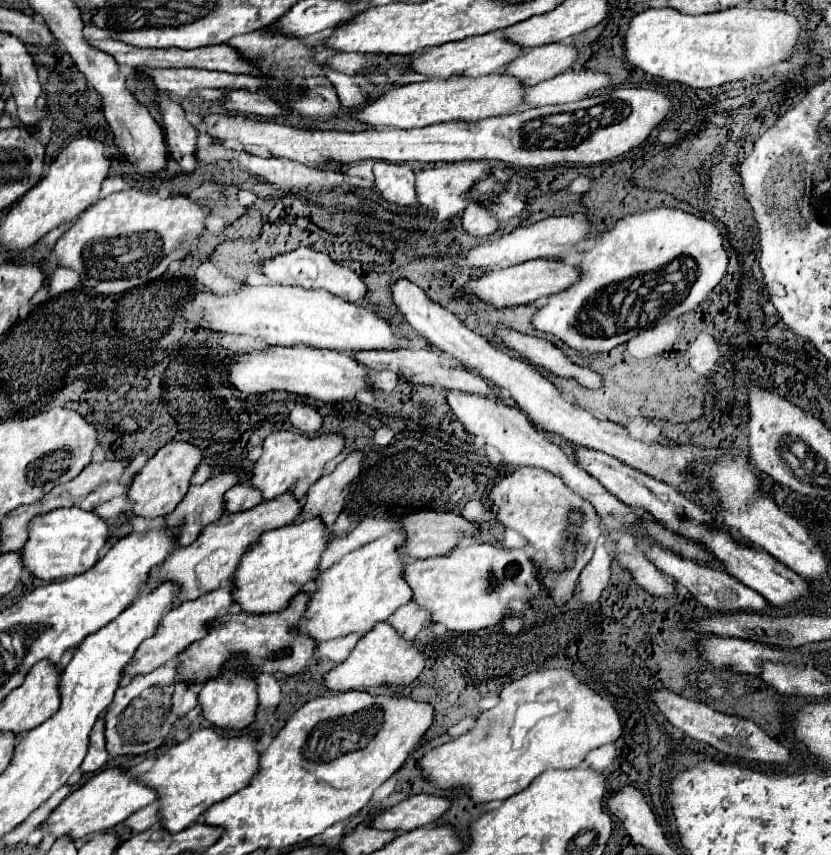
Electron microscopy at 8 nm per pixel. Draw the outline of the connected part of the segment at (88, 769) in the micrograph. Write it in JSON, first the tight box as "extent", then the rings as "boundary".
{"extent":[80,717,108,775],"boundary":[[[100,717],[96,721],[96,725],[92,727],[88,753],[86,753],[86,757],[84,757],[82,765],[80,765],[80,771],[84,775],[92,775],[92,773],[100,771],[106,761],[108,761],[108,753],[106,753],[106,741],[104,741],[104,719]]]}

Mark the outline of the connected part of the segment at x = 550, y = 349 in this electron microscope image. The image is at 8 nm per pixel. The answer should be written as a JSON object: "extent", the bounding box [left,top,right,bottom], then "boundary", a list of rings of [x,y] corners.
{"extent":[498,329,602,389],"boundary":[[[500,329],[498,335],[504,339],[506,347],[510,347],[512,351],[518,351],[530,363],[534,363],[542,369],[548,369],[556,377],[576,379],[580,385],[584,385],[588,389],[602,387],[600,375],[596,375],[590,369],[574,365],[556,345],[552,345],[546,339],[538,339],[538,337],[530,337],[530,335],[522,335],[518,331],[506,331],[506,329]]]}

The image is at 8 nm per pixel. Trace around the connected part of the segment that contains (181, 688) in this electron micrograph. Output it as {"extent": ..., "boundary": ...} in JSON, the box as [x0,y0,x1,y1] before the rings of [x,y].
{"extent":[172,683,196,717],"boundary":[[[186,683],[176,685],[176,691],[172,695],[172,713],[176,713],[178,717],[184,717],[190,709],[196,707],[194,689],[196,689],[196,685],[186,685]]]}

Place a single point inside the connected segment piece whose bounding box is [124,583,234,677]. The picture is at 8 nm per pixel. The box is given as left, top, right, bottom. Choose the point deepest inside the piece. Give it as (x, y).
(186, 623)

